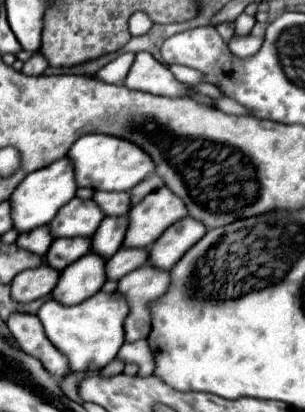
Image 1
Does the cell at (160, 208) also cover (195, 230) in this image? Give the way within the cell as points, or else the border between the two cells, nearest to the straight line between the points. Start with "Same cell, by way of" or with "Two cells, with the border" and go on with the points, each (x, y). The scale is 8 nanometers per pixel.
Two cells, with the border (148, 249), (170, 226), (172, 226), (172, 224), (179, 222), (182, 218), (185, 218), (187, 215)

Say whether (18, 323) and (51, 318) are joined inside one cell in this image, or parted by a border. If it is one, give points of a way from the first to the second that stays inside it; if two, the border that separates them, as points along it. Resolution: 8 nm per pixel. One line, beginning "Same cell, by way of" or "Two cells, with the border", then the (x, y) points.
Two cells, with the border (36, 315), (44, 327), (48, 340), (68, 359), (70, 372)

